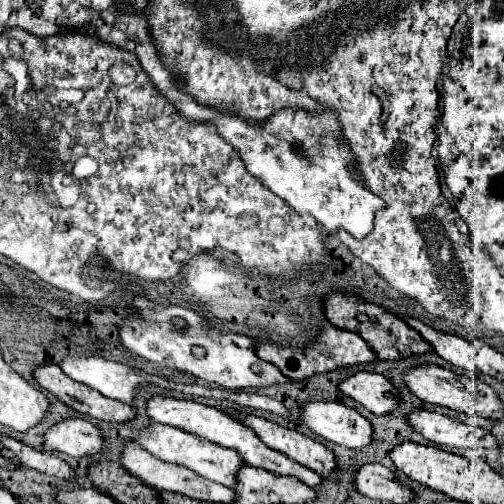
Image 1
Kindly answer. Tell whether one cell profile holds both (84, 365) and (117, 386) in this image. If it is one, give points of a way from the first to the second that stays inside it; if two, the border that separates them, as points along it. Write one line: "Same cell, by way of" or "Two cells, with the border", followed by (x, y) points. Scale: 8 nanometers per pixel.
Same cell, by way of (104, 370)

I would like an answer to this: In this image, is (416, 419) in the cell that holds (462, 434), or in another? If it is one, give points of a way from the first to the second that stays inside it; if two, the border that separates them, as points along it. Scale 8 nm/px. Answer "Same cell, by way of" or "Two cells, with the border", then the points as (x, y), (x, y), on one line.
Same cell, by way of (434, 422)

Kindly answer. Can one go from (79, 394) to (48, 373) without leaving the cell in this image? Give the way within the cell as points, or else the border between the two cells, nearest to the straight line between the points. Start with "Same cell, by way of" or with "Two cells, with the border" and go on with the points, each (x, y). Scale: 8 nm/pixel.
Same cell, by way of (61, 387)

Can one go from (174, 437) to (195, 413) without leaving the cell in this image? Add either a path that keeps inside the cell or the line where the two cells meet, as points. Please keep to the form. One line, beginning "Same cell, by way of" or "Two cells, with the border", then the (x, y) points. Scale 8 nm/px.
Two cells, with the border (153, 421), (174, 426), (174, 428), (180, 428), (180, 430), (184, 430), (188, 434), (193, 434), (198, 436), (198, 438), (209, 440), (220, 446)

